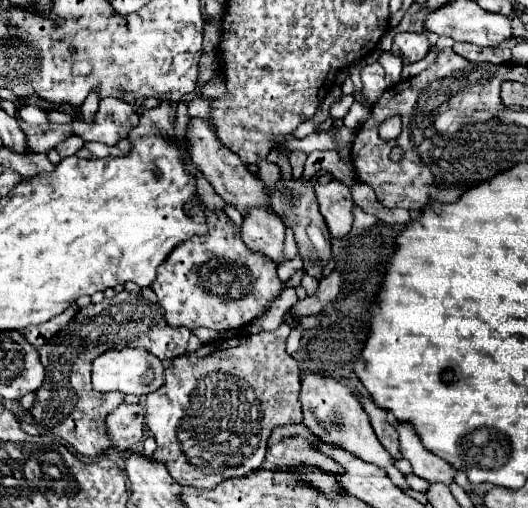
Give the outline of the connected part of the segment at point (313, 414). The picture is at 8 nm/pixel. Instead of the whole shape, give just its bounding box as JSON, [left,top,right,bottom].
[300,371,410,491]

